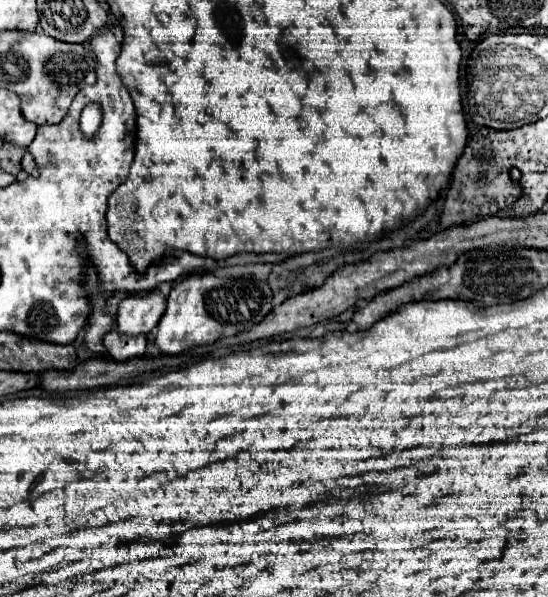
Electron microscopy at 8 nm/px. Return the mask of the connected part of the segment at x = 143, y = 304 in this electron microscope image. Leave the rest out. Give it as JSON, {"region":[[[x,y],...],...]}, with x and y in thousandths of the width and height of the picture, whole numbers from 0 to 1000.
{"region":[[[292,487],[263,497],[234,497],[219,508],[212,528],[212,554],[219,561],[270,561],[299,528],[303,504]]]}

